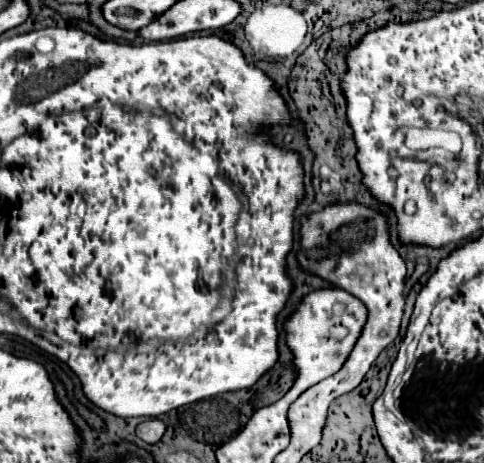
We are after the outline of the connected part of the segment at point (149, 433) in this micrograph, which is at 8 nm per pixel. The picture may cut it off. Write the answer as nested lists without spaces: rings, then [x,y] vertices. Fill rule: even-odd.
[[[152,418],[152,420],[146,420],[142,424],[138,424],[136,428],[136,434],[144,440],[144,442],[150,442],[150,444],[156,444],[166,432],[166,424],[158,418]]]

